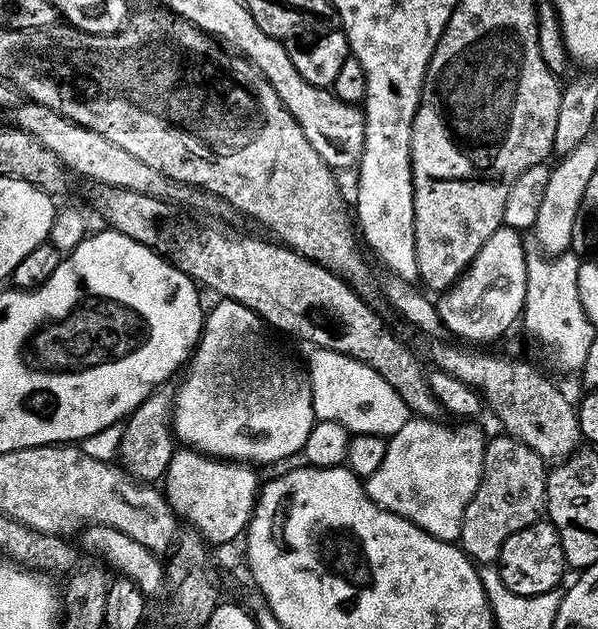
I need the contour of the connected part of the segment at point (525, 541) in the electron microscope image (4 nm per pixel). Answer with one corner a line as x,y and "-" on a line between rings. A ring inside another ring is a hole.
543,519
508,536
499,551
496,568
500,579
504,579
504,587
508,587
508,591
516,591
516,595
535,597
559,588
563,584
562,576
568,573
568,566
554,524

